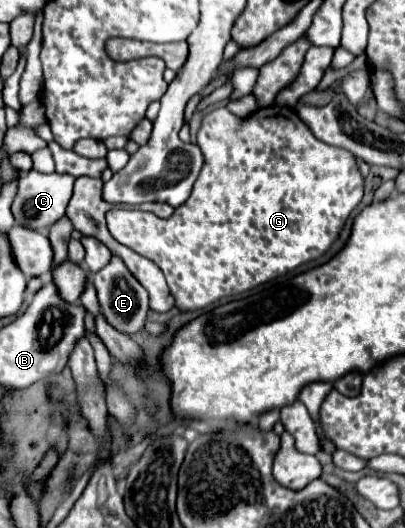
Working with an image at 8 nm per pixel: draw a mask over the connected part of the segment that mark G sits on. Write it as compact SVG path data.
M279 105L261 107L261 109L257 109L255 113L243 119L235 116L227 107L217 108L204 116L201 131L197 135L197 145L201 147L201 151L205 155L203 169L201 169L201 173L199 173L199 177L197 177L197 181L193 185L191 197L183 205L179 205L169 219L161 219L157 215L149 213L149 211L139 211L139 209L111 209L107 213L107 225L109 225L111 235L117 241L121 241L123 245L129 245L133 251L145 255L147 259L155 261L161 267L161 271L165 273L167 285L171 289L171 295L175 299L175 305L181 311L201 309L201 307L205 307L209 303L215 303L221 297L249 291L249 289L253 289L253 287L257 287L257 285L261 285L265 281L271 281L271 279L275 279L279 275L285 275L285 273L293 271L301 263L307 263L311 259L321 257L331 247L331 243L337 239L337 235L341 231L341 223L349 217L349 213L363 199L363 175L359 171L355 171L353 153L349 153L347 149L333 147L333 145L327 145L327 143L319 141L291 107L279 107Z

